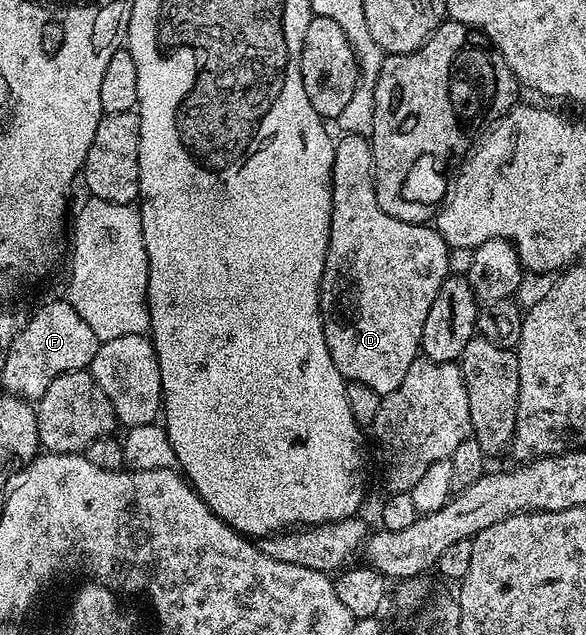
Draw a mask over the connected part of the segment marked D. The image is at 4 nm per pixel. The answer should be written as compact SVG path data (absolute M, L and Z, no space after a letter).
M341 135L335 146L332 221L320 283L320 317L324 323L328 353L345 381L370 386L370 390L385 396L402 386L406 370L410 370L412 363L421 355L422 326L426 322L426 314L434 303L434 294L438 294L442 282L450 275L449 247L435 227L390 218L390 214L378 206L376 184L372 181L369 137Z

